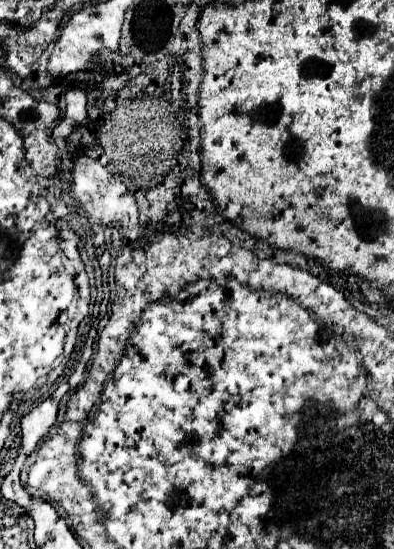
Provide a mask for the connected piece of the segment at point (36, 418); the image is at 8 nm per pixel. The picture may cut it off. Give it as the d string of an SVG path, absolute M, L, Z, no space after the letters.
M41 403L33 411L29 411L21 419L21 429L23 429L21 445L37 445L41 437L49 433L55 419L57 419L57 405L45 407L45 403Z

